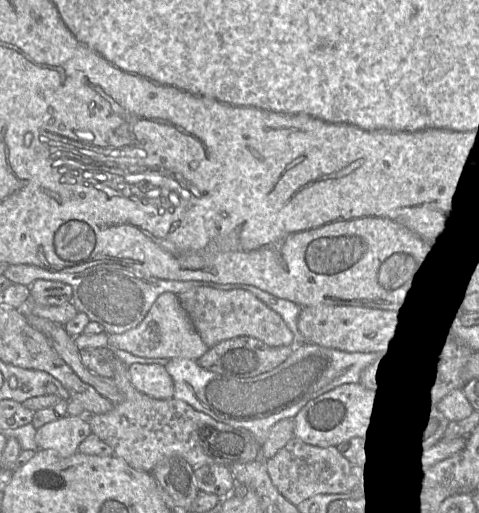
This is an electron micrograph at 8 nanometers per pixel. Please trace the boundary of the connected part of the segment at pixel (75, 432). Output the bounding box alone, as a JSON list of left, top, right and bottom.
[35,415,91,457]

